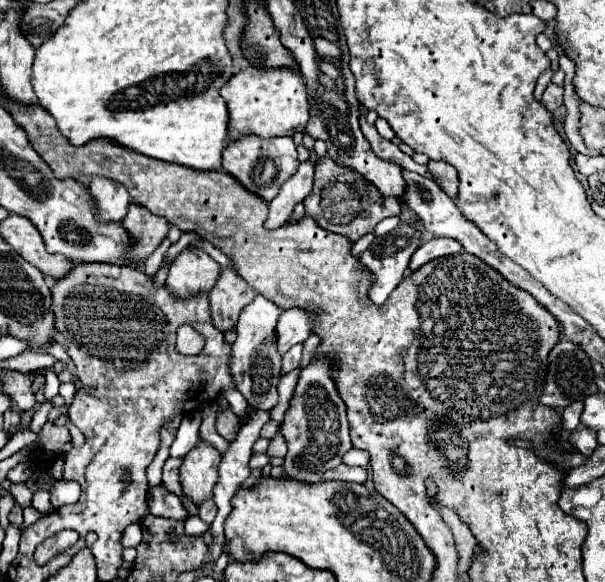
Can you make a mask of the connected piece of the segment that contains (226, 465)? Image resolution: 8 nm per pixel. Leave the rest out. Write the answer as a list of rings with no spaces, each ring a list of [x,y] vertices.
[[[257,412],[255,418],[249,420],[249,424],[245,424],[245,426],[241,428],[241,432],[239,432],[237,438],[231,442],[227,454],[225,454],[223,460],[221,460],[217,488],[213,490],[213,492],[215,492],[215,498],[213,498],[213,500],[215,500],[217,508],[219,508],[217,518],[215,518],[213,524],[211,524],[211,534],[215,536],[215,542],[213,542],[213,546],[209,548],[209,556],[205,558],[205,562],[211,560],[211,558],[219,558],[219,550],[221,550],[221,544],[223,544],[223,540],[225,540],[225,536],[223,536],[223,524],[225,524],[227,514],[231,512],[231,498],[233,498],[233,494],[237,492],[237,488],[239,488],[239,486],[249,478],[249,474],[251,474],[251,470],[249,470],[249,458],[253,456],[253,450],[251,450],[251,448],[253,448],[255,440],[259,438],[259,430],[261,430],[261,426],[263,426],[267,420],[269,420],[269,412]]]

